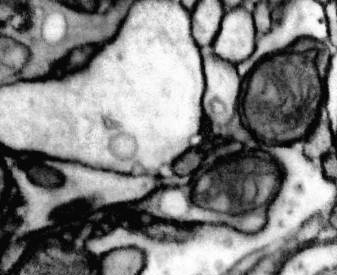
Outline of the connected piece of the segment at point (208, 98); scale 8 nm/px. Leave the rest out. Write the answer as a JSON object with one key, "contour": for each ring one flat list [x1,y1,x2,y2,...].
{"contour":[[204,50,204,76,206,76,206,92,204,92,204,114,212,126,224,126,234,110,240,94,240,76,232,62,214,56,212,50]]}

